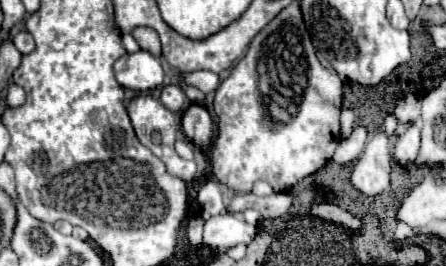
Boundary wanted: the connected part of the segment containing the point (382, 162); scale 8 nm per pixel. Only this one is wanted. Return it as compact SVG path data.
M378 131L366 143L362 155L354 163L352 185L366 195L380 195L390 187L392 173L392 155L390 155L390 139L386 133Z

